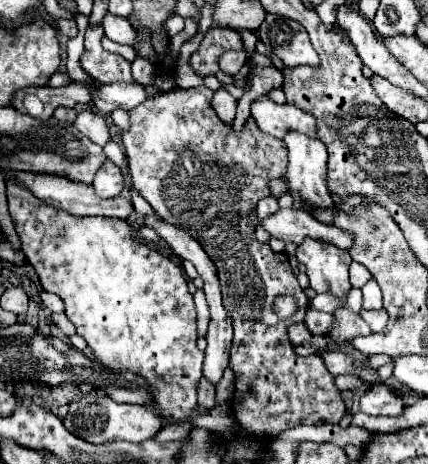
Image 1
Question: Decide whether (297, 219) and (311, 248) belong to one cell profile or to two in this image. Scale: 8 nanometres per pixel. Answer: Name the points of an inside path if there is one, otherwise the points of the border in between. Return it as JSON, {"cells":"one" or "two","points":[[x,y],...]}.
{"cells":"two","points":[[298,246],[302,244],[302,241],[307,236],[310,236],[314,239],[321,239],[322,241],[340,246],[348,251]]}

